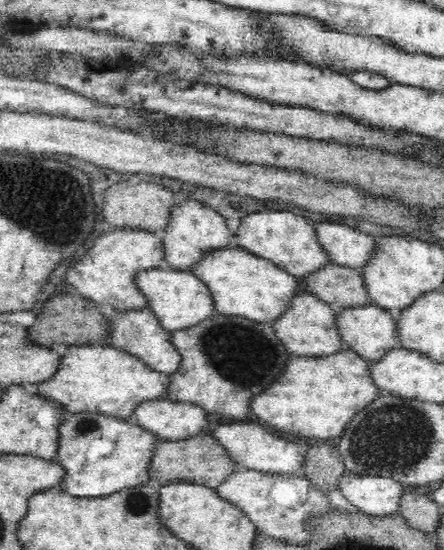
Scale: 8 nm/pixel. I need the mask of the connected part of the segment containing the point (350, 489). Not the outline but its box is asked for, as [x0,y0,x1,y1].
[338,470,408,516]

